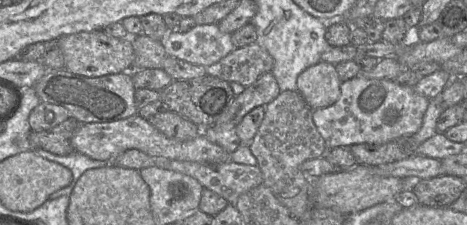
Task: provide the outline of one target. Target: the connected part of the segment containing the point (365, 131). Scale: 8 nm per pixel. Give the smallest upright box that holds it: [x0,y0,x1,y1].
[312,74,429,149]

